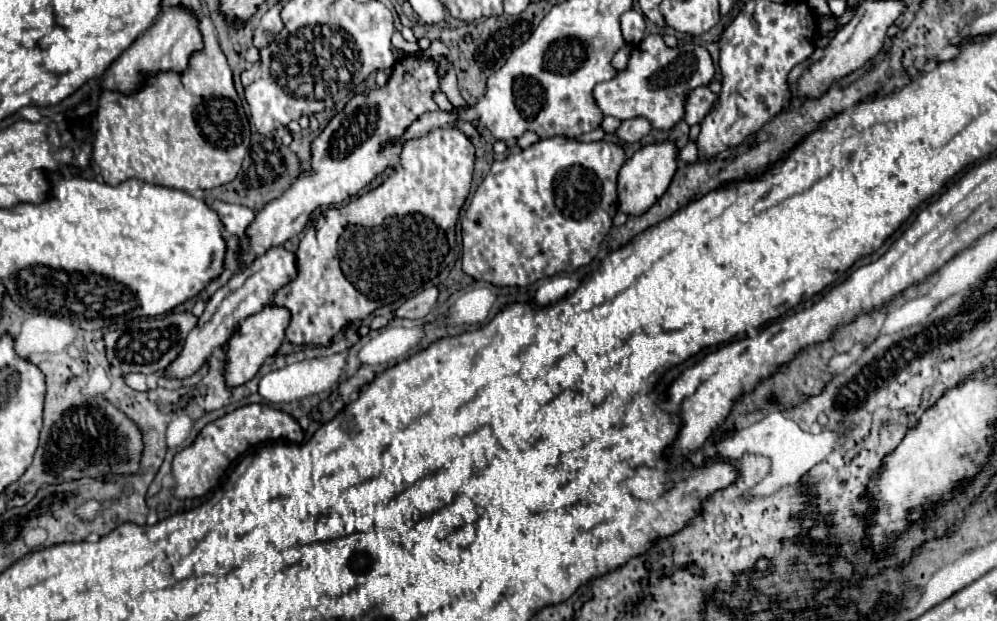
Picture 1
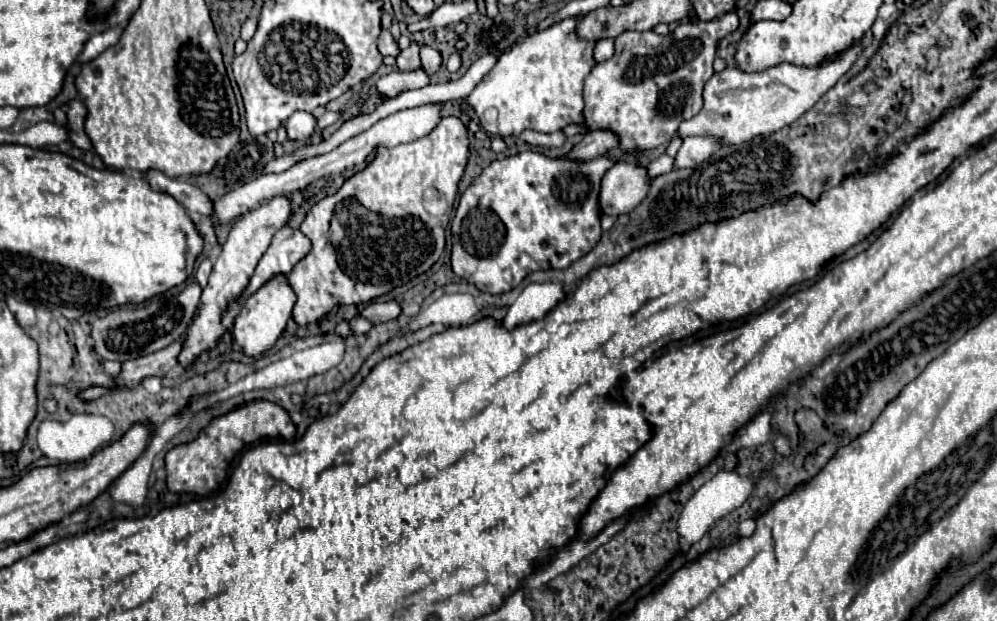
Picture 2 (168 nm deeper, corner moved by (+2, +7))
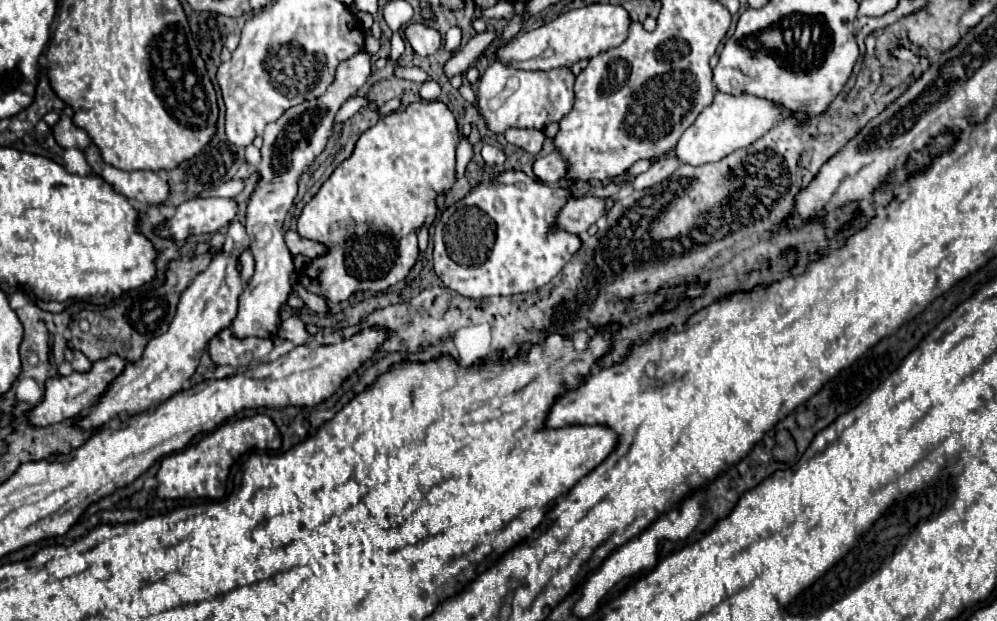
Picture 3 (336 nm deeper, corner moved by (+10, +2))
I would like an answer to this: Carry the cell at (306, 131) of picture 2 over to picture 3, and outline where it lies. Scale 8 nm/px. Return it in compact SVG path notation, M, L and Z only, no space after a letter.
M360 52L348 60L348 64L340 64L340 72L336 72L336 84L328 88L328 92L316 100L306 100L296 108L290 108L280 116L280 120L268 124L264 130L264 146L262 146L262 162L258 164L260 182L250 198L246 210L246 230L250 236L250 250L256 258L256 272L248 286L240 296L238 316L232 322L232 334L240 340L244 338L272 338L276 336L276 324L280 320L280 306L292 292L290 276L296 272L294 258L284 244L282 222L296 198L298 178L302 172L310 168L314 158L324 150L328 136L332 134L334 114L340 104L344 104L370 76L370 54Z

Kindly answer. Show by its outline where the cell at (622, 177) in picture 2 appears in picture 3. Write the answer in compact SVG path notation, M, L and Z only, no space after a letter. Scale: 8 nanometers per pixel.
M580 196L572 198L560 212L560 228L568 232L582 234L586 232L598 218L608 210L608 198L596 198L596 196Z

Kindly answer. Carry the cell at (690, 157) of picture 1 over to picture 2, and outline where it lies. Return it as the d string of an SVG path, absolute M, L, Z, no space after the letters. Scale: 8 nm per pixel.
M660 155L658 159L654 159L652 163L646 165L646 175L650 179L654 179L656 175L664 175L668 171L672 171L672 165L674 165L674 159L668 157L668 155Z

